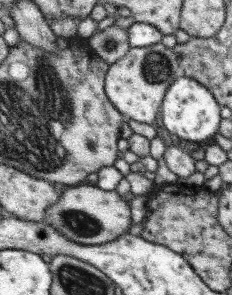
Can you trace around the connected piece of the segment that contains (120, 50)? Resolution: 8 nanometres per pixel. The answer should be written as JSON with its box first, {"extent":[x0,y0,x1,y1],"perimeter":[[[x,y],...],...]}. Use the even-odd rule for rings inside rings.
{"extent":[87,23,130,65],"perimeter":[[[112,23],[104,30],[93,33],[88,39],[87,47],[100,60],[110,65],[128,52],[130,44],[128,44],[128,38],[126,38],[126,30],[114,26],[114,23]]]}

